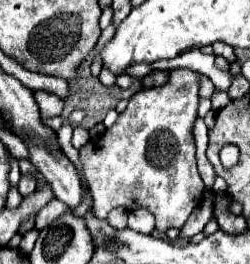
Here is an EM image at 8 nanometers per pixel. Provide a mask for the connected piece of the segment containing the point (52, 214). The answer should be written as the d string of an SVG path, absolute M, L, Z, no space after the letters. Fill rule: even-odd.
M51 199L41 211L39 211L39 215L37 215L37 219L35 219L35 229L43 229L43 227L47 227L51 221L55 221L63 211L69 211L69 207L67 205L63 205L63 201L59 201L59 199Z

